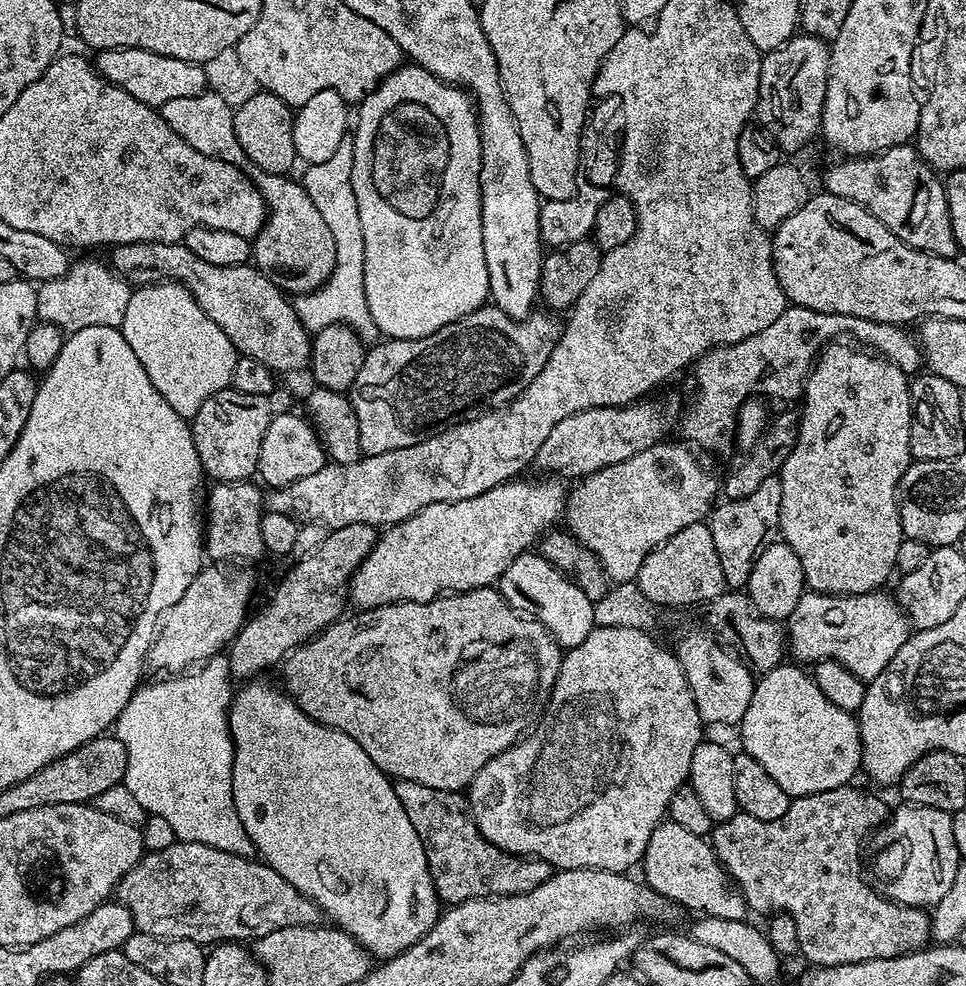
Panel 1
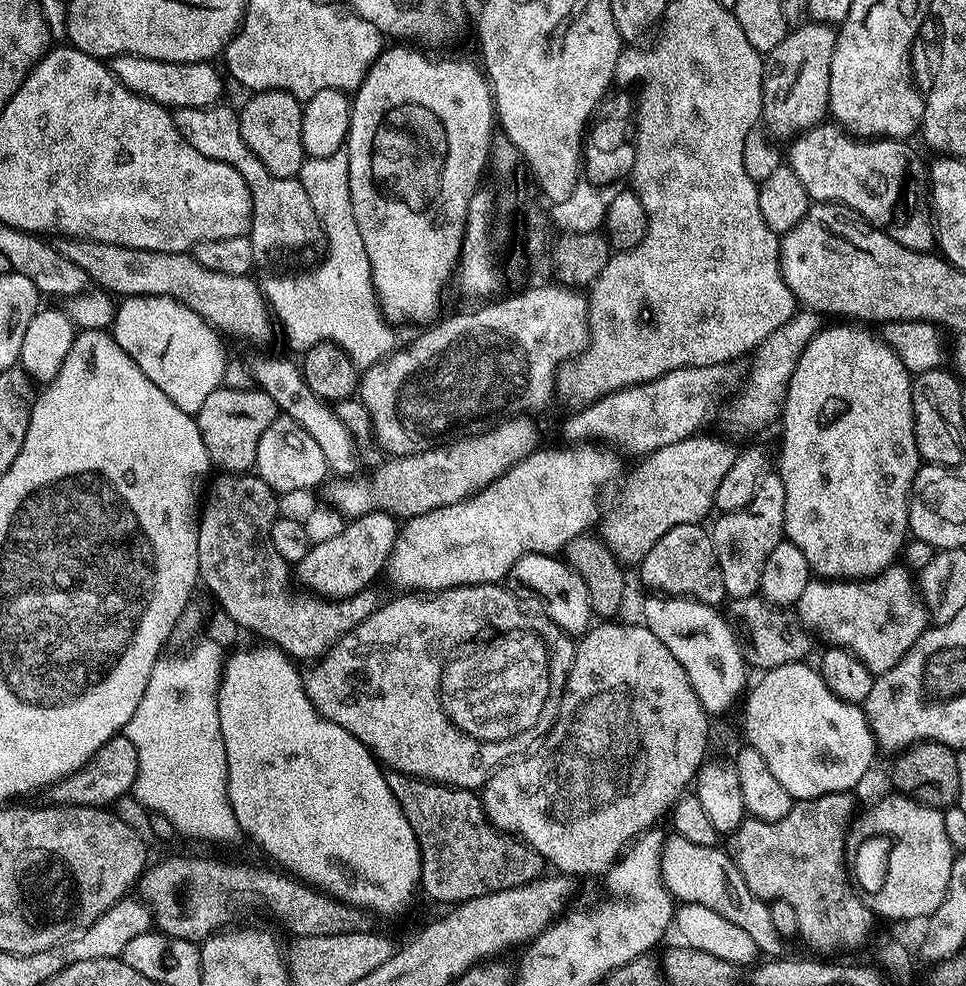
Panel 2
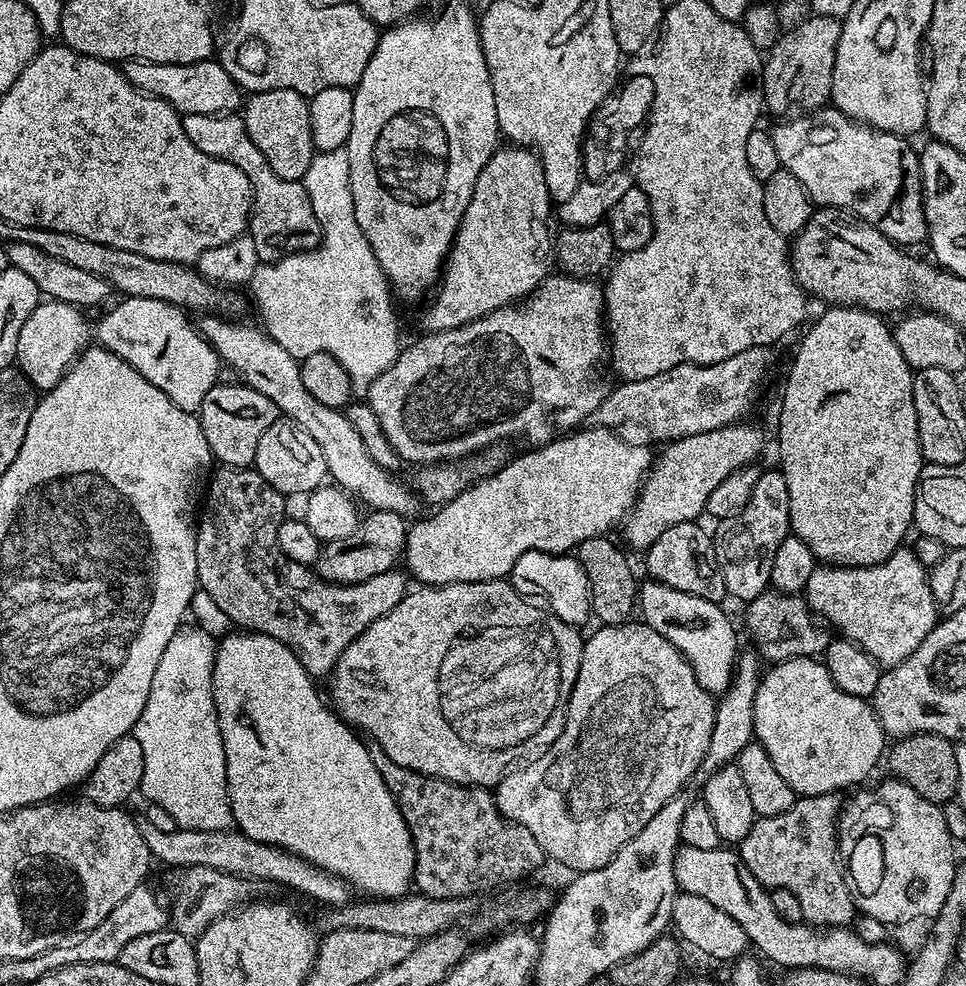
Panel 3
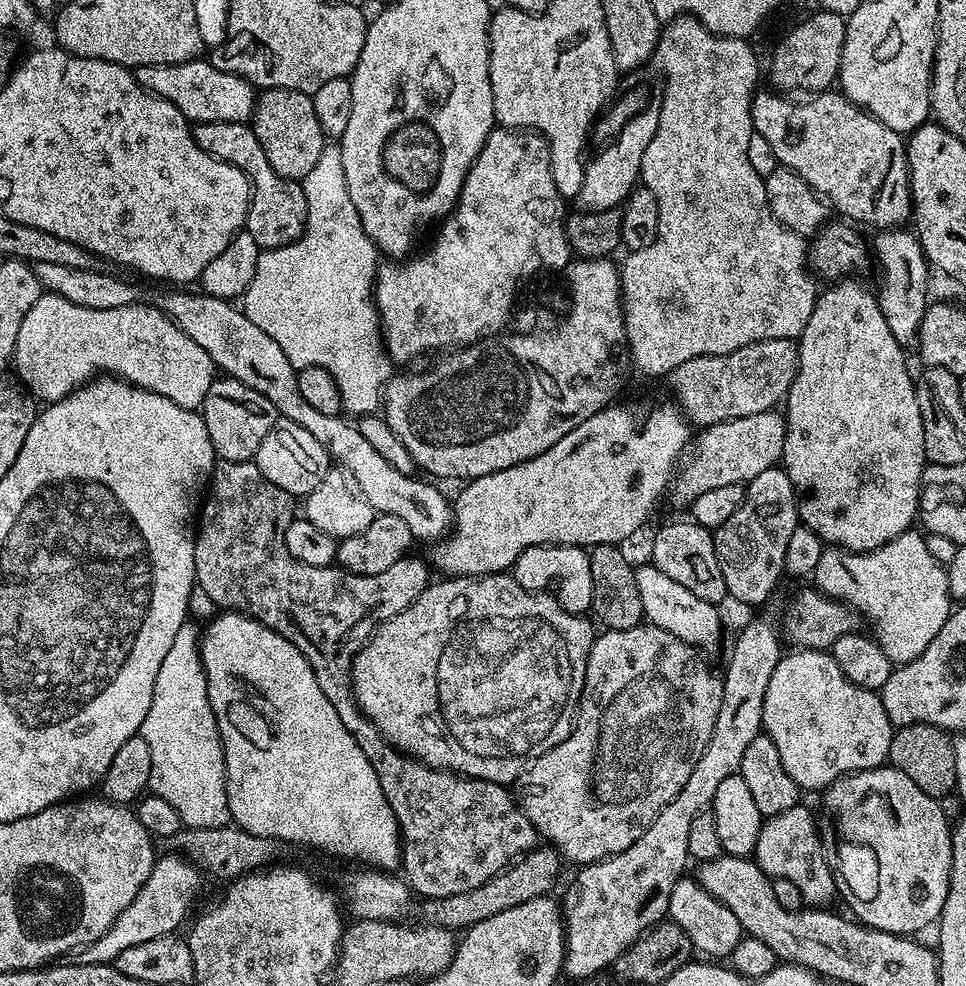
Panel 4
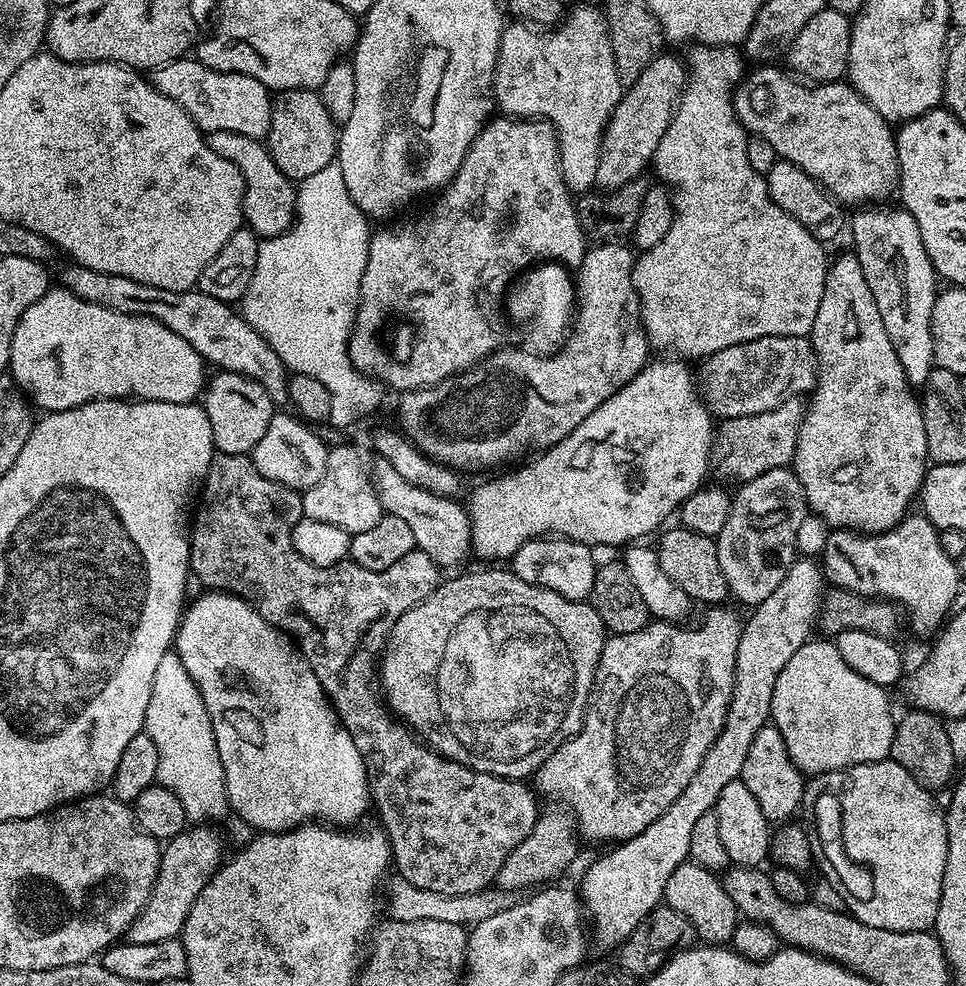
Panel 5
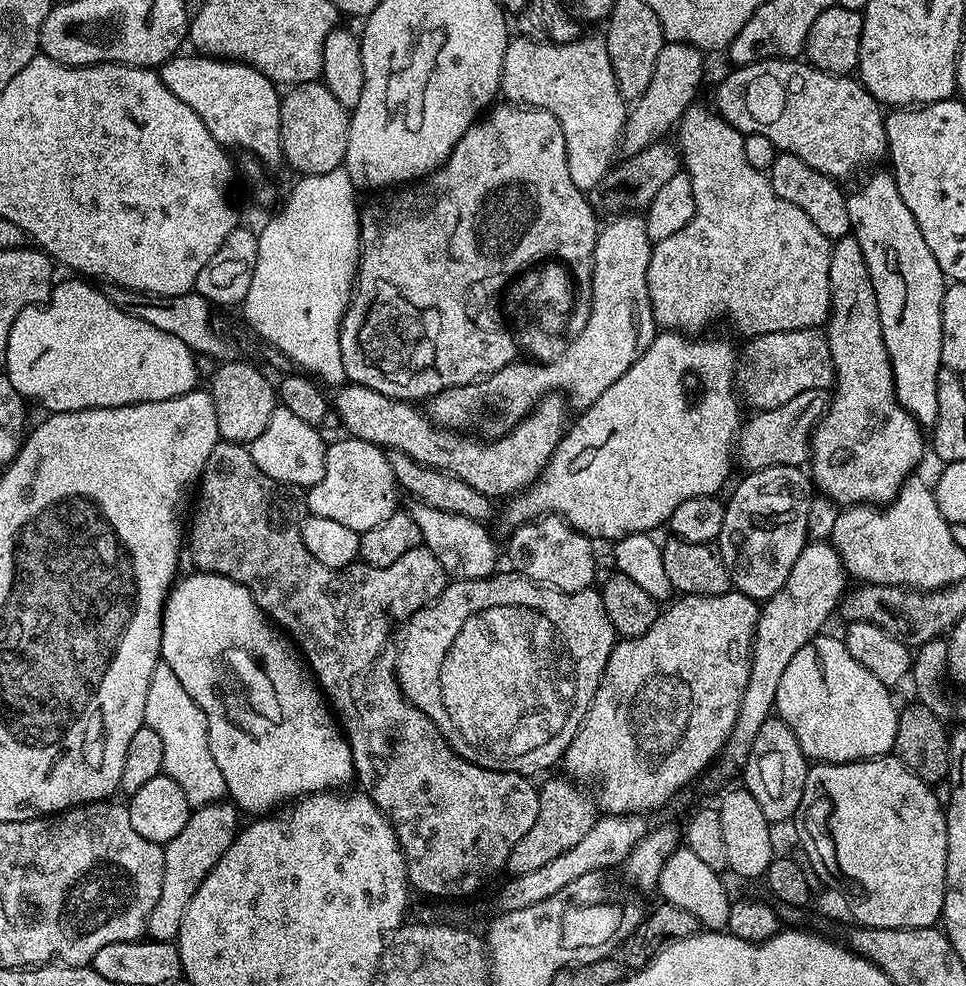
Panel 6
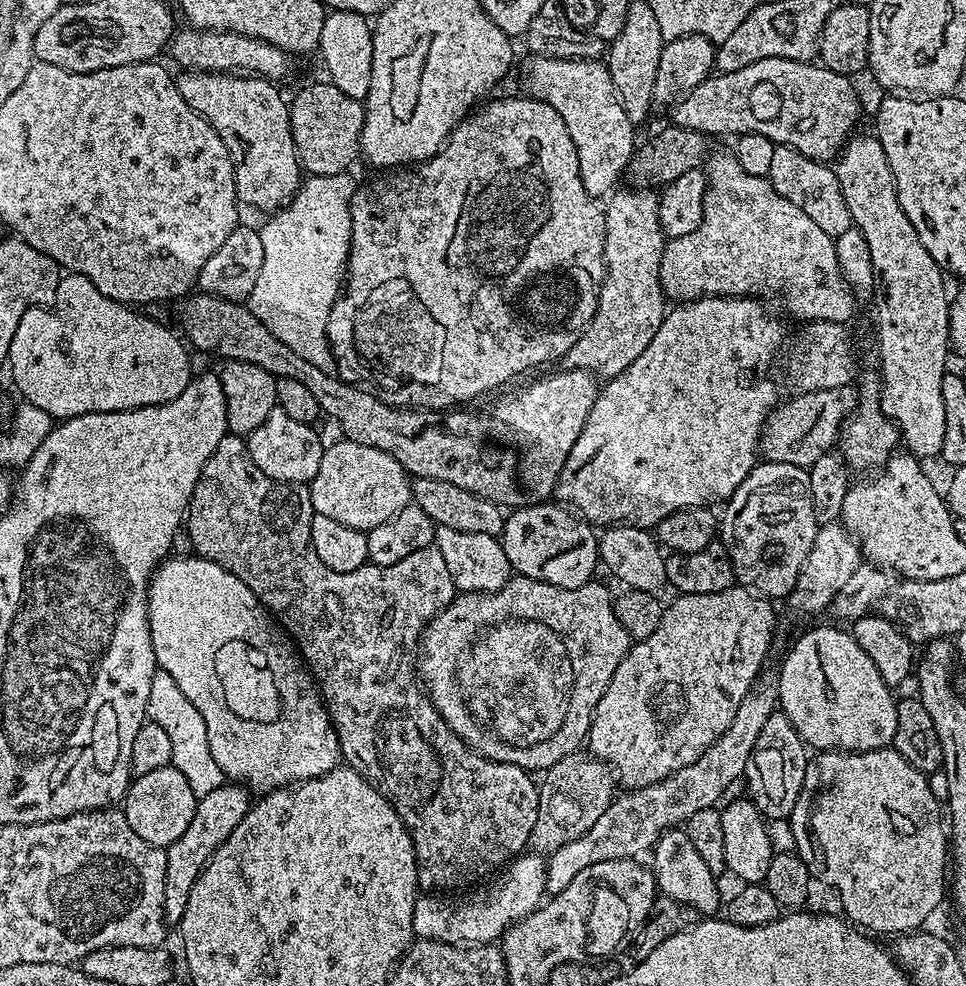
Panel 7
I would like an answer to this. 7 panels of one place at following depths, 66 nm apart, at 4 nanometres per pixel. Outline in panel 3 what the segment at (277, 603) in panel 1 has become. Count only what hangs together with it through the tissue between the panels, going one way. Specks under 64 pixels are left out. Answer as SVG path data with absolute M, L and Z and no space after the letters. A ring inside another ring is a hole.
M369 511L346 538L337 536L321 547L320 556L314 563L315 571L319 579L330 584L357 584L366 582L366 578L374 578L374 574L391 572L404 555L404 540L408 530L405 517L393 512Z

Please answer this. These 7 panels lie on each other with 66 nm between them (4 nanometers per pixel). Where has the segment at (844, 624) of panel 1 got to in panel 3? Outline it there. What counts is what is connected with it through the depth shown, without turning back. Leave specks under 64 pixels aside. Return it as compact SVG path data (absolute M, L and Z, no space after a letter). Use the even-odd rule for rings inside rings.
M902 546L880 564L865 568L820 564L810 574L804 592L808 607L821 621L831 625L843 639L853 640L880 663L881 669L887 670L910 658L938 622L928 574L929 569L918 562L911 547Z

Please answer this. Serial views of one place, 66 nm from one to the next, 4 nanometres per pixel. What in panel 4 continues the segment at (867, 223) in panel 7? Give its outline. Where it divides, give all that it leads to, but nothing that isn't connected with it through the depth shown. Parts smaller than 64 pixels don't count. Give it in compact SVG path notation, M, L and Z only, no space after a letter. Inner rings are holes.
M899 227L880 230L875 235L876 241L874 239L871 241L870 248L874 253L874 264L880 267L880 288L878 287L880 309L890 326L890 334L894 334L898 343L901 346L915 345L922 314L930 303L928 297L930 265L915 231Z

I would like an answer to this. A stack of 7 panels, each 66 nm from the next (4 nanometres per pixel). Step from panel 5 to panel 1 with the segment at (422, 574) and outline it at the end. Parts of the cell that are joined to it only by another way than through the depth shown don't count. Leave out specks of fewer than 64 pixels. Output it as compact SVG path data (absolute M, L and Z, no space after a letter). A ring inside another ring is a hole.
M251 479L239 480L238 482L219 482L211 485L210 491L206 496L206 527L204 538L206 541L206 552L212 556L216 562L236 562L232 560L256 560L259 556L265 555L264 543L262 542L262 530L260 529L260 518L262 515L262 505L265 503L266 496L262 491L261 485ZM409 780L395 781L395 786L406 818L410 818L414 830L418 830L418 838L422 838L437 897L445 905L489 896L526 894L526 890L534 890L534 886L542 886L542 882L551 878L554 869L546 861L503 852L491 844L478 830L463 791L434 790L422 786L422 782Z

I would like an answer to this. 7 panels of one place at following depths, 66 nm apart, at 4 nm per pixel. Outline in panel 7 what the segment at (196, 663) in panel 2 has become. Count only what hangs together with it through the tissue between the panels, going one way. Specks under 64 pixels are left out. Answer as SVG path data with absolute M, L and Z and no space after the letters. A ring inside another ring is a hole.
M159 670L150 682L150 698L148 699L147 719L153 724L162 726L166 735L170 737L172 751L171 767L178 770L186 778L190 790L194 790L197 798L210 794L210 790L218 790L226 782L222 766L214 762L214 754L210 754L210 742L206 738L206 722L202 722L202 714L194 707L194 702L182 694L178 682L170 678L170 674Z

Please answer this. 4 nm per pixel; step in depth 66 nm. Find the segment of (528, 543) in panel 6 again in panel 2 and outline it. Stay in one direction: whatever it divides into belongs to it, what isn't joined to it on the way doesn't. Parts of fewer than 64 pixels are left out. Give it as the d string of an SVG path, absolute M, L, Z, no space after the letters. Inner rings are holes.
M528 552L514 562L506 577L506 584L517 597L537 596L543 615L553 620L569 636L576 638L588 631L594 620L592 603L586 590L586 582L563 559L543 552Z

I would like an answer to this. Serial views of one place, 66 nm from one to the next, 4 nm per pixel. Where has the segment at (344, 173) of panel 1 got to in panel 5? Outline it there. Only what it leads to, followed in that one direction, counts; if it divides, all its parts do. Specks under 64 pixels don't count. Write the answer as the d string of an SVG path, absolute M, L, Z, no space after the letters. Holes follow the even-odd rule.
M339 163L322 166L318 174L299 181L296 189L296 219L282 236L270 236L260 240L258 266L244 299L238 308L244 320L254 326L271 344L284 367L299 376L313 377L330 390L330 414L327 421L336 428L346 428L360 419L368 409L376 407L385 389L379 380L365 376L356 370L349 358L349 338L356 321L356 308L360 305L362 274L366 270L368 242L370 239L369 217L350 198L346 182L342 178Z

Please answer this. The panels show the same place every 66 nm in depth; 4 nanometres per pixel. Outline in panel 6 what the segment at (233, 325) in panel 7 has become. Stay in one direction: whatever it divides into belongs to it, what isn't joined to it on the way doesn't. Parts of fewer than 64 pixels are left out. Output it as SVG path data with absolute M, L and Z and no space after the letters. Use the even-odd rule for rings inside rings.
M347 383L337 392L340 393L336 400L334 396L334 412L340 415L349 437L365 440L385 450L401 452L420 464L462 478L466 486L474 486L474 490L490 498L511 498L529 488L544 472L570 420L565 399L553 394L544 397L505 436L485 440L472 434L454 432L451 428L440 428L421 409L419 412L415 403L396 400L361 384Z

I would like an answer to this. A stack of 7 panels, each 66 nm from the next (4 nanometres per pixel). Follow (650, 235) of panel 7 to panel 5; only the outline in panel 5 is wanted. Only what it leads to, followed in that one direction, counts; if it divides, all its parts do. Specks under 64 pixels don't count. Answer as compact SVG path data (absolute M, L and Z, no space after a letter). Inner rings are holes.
M604 244L601 248L589 247L585 251L584 260L574 272L578 319L574 331L555 354L537 354L519 346L501 346L479 364L449 380L403 393L399 397L399 427L416 449L425 452L432 460L457 470L492 468L495 464L506 463L511 456L518 455L531 444L536 450L552 447L574 431L587 416L594 414L606 398L633 380L649 363L650 345L644 333L644 323L640 320L640 299L632 277L634 252L625 244Z

